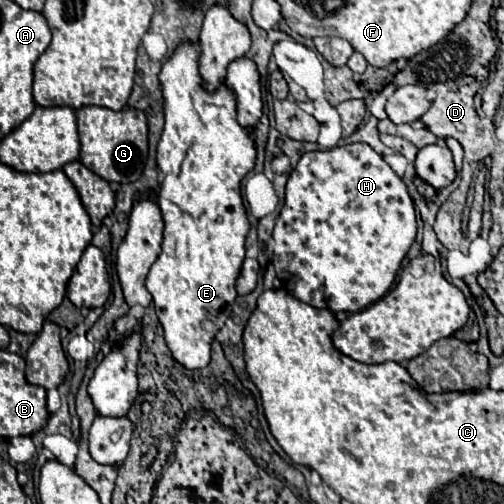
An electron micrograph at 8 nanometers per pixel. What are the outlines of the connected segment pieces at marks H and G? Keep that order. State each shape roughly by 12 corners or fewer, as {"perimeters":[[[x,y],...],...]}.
{"perimeters":[[[368,144],[306,152],[274,226],[282,288],[360,312],[416,238]],[[76,110],[80,162],[108,182],[136,182],[146,114]]]}

